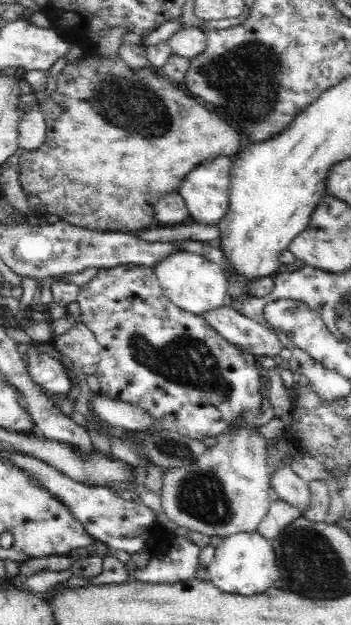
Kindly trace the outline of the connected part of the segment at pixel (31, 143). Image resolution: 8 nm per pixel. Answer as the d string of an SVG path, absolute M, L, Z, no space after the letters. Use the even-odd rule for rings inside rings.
M39 103L30 111L19 117L19 149L23 151L36 151L46 141L46 124Z

